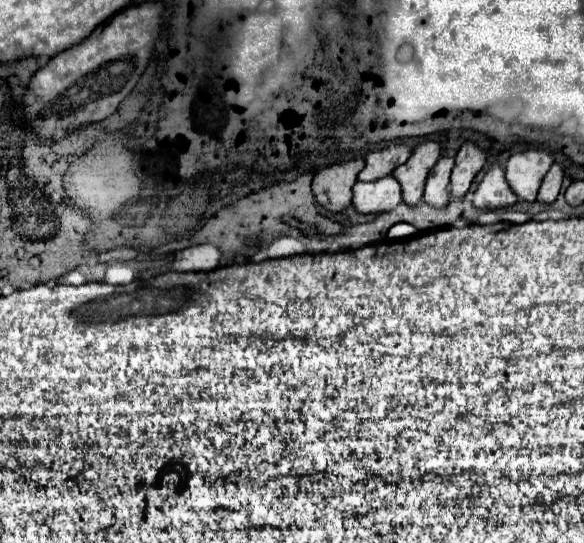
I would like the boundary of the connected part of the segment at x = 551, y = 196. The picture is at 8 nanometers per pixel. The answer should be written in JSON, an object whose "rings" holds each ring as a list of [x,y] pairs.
{"rings":[[[558,163],[552,165],[552,169],[546,173],[542,185],[540,185],[540,191],[538,191],[538,201],[544,201],[544,203],[552,203],[556,201],[558,193],[560,193],[560,185],[562,185],[562,167]]]}

